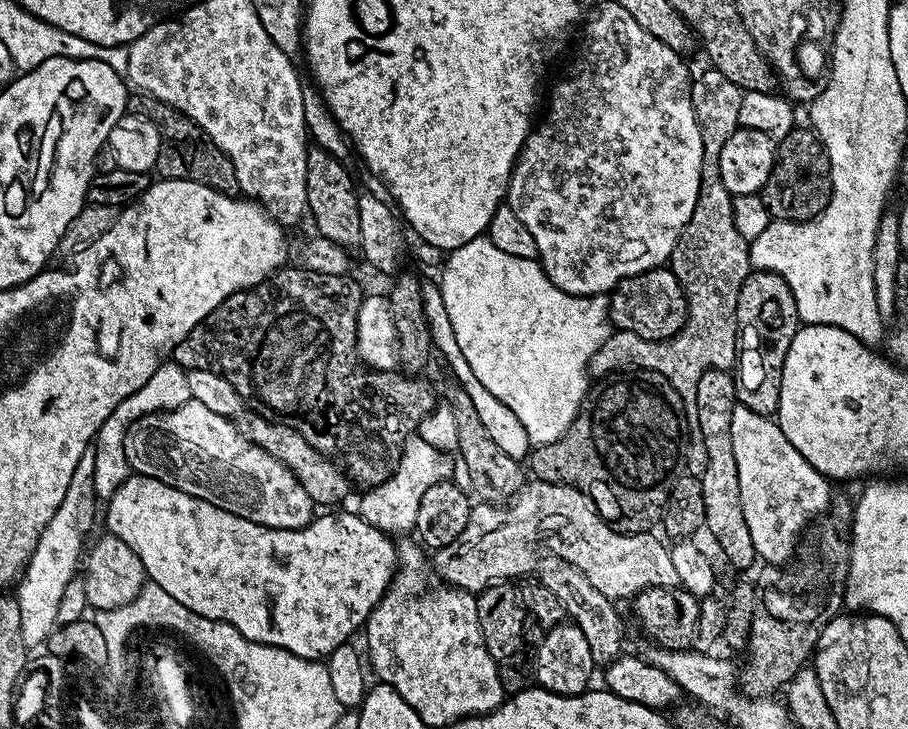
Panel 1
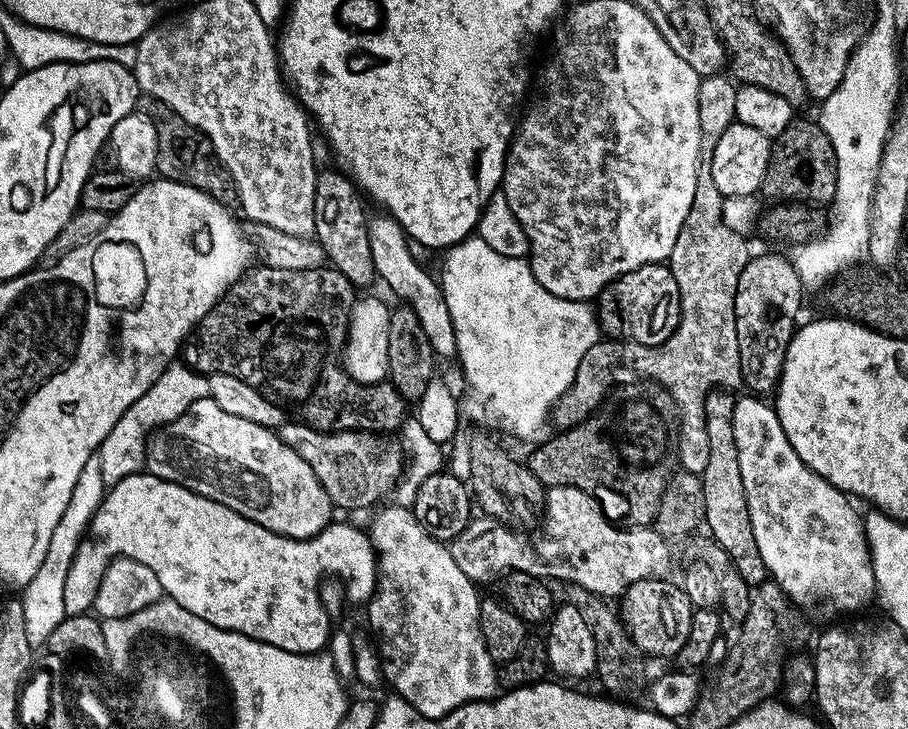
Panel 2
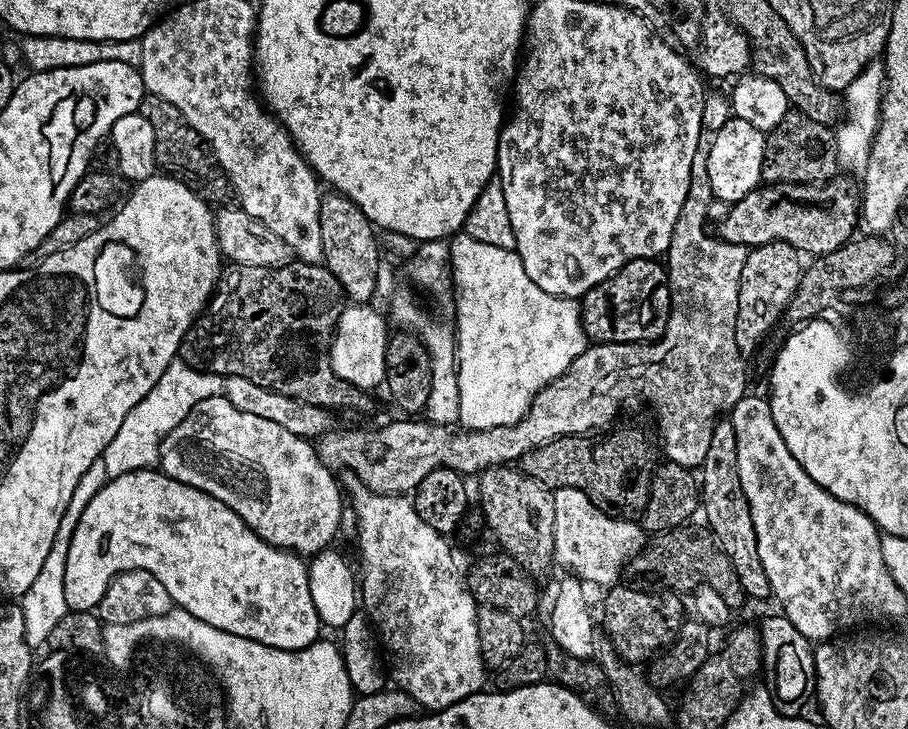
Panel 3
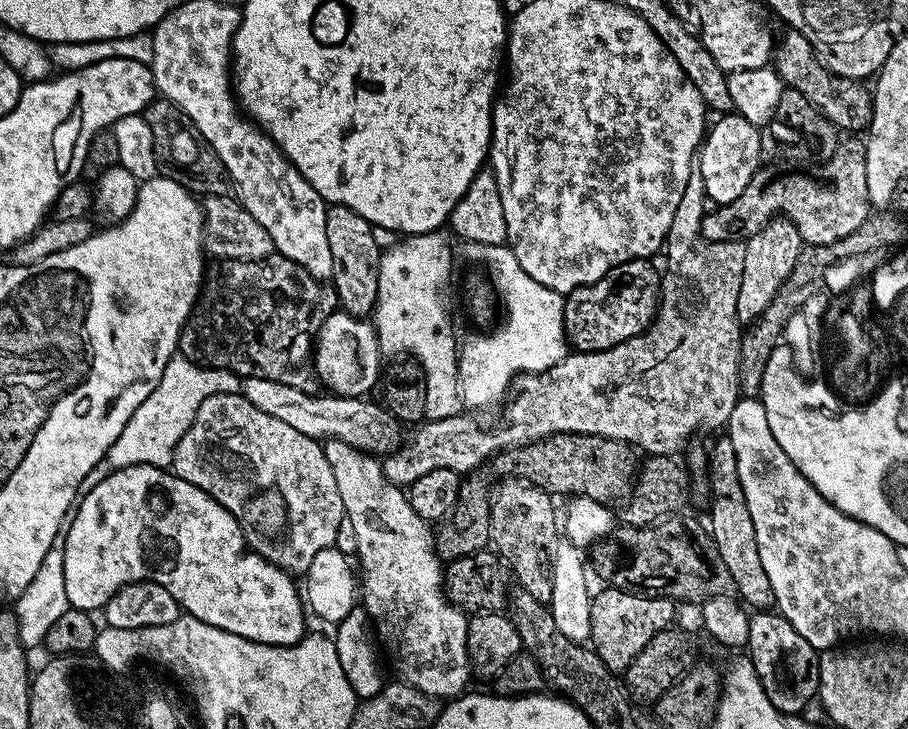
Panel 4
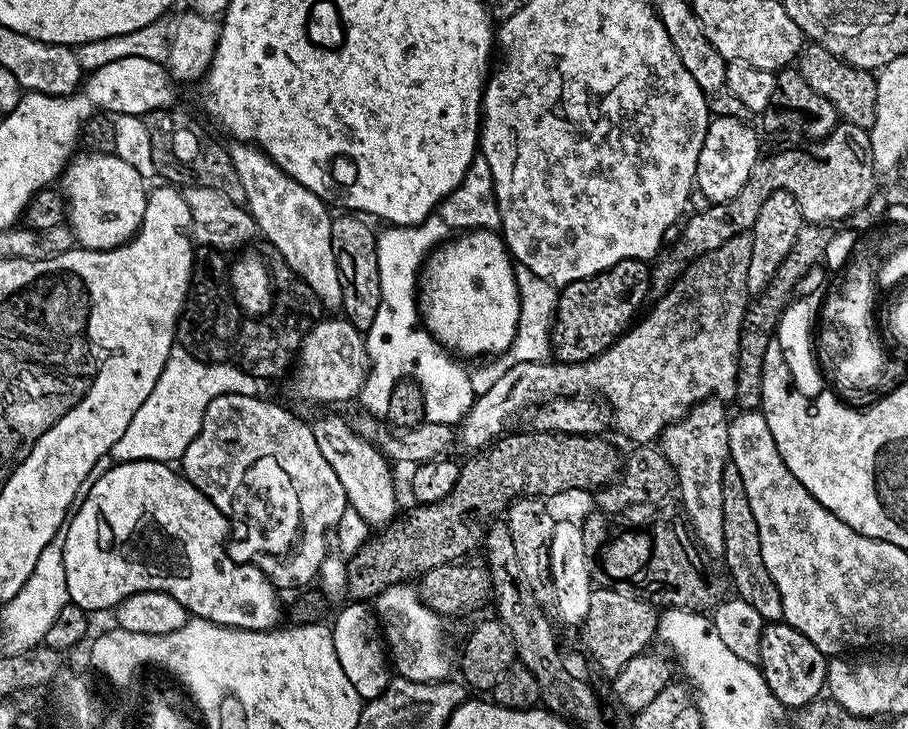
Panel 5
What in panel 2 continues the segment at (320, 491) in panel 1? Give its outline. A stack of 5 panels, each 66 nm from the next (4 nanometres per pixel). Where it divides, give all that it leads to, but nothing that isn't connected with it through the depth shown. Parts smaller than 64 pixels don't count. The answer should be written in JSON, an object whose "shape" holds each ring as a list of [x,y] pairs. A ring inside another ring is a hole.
{"shape":[[[289,422],[278,435],[314,470],[337,509],[372,506],[376,499],[391,493],[406,467],[406,451],[392,434],[378,432],[319,432],[307,423]]]}

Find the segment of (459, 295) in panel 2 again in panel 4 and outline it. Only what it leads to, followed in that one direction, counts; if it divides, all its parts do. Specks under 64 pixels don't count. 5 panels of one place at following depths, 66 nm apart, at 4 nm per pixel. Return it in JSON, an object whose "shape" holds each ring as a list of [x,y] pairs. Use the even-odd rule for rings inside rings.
{"shape":[[[507,243],[494,246],[468,244],[466,250],[470,259],[484,263],[488,271],[487,279],[499,303],[500,300],[504,303],[504,321],[500,328],[485,336],[470,337],[465,344],[463,341],[458,352],[465,405],[469,409],[480,410],[476,408],[488,408],[496,403],[499,405],[505,399],[508,385],[520,373],[550,370],[550,366],[565,356],[564,296],[534,282],[534,278],[530,278],[530,274],[518,266],[518,258],[514,258]]]}

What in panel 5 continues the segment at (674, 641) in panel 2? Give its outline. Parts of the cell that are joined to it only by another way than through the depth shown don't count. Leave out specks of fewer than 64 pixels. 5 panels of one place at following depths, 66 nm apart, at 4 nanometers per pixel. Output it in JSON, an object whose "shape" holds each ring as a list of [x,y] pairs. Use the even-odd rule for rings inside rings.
{"shape":[[[593,587],[590,594],[590,610],[579,625],[580,640],[583,651],[597,669],[605,672],[608,678],[613,678],[636,655],[643,653],[651,640],[658,636],[658,609],[654,604],[634,598],[630,594],[622,594],[619,587]]]}

